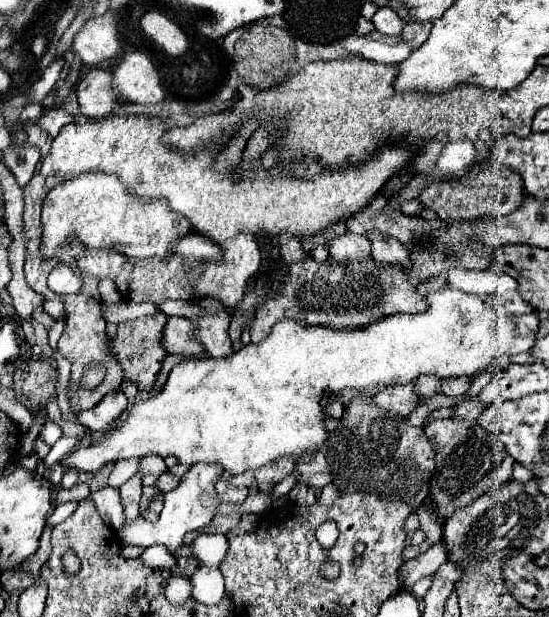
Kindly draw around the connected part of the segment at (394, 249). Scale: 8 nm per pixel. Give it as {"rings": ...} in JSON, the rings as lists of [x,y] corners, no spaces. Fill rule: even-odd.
{"rings":[[[369,237],[369,239],[373,243],[371,255],[377,263],[385,263],[385,265],[409,263],[409,251],[397,239],[385,239],[385,237]]]}

